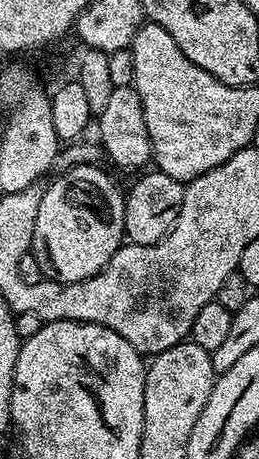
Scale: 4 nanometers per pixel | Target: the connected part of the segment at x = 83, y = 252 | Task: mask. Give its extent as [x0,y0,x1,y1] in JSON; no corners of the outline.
[32,164,126,286]

